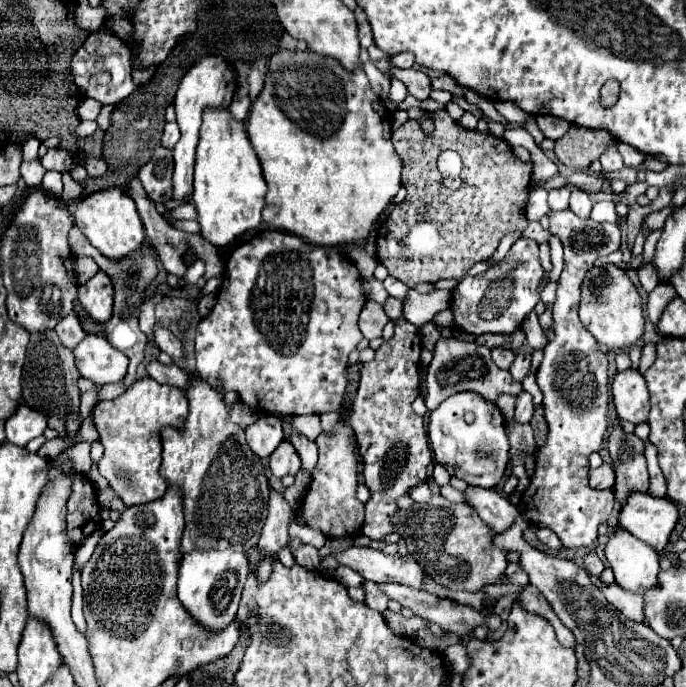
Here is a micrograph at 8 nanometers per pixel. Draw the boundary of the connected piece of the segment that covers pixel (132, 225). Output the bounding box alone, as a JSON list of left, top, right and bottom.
[72,188,146,262]

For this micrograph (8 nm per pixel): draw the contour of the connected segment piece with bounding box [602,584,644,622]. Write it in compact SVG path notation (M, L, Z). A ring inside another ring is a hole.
M610 584L610 586L602 588L602 592L604 592L606 600L616 610L620 610L628 620L644 622L644 598L640 594L630 594L616 584Z

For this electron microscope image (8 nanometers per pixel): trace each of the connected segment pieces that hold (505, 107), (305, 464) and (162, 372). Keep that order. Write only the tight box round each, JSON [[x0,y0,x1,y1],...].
[[494,102,536,124],[290,434,318,474],[146,360,190,392]]

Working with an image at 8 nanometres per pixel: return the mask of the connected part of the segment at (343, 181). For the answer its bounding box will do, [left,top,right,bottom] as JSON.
[248,50,402,246]

